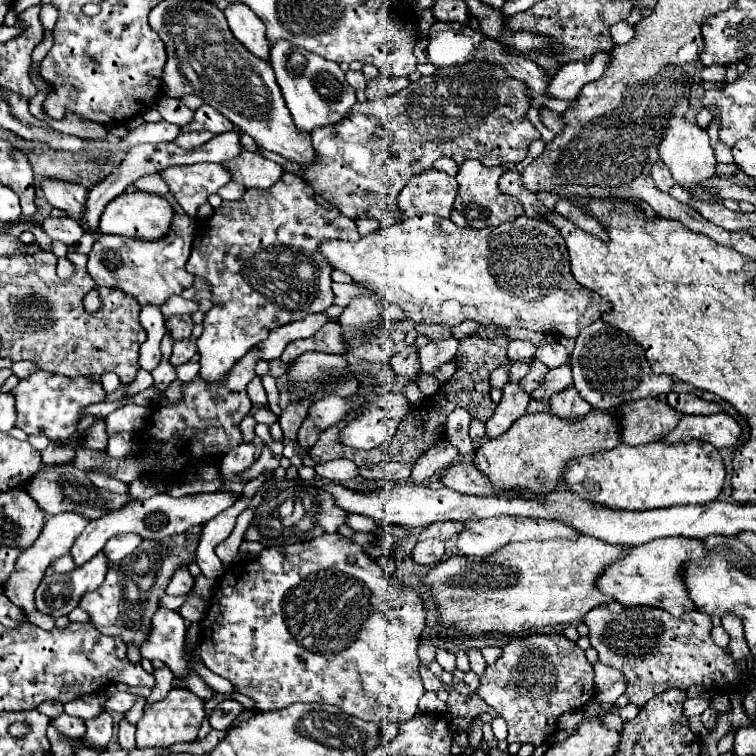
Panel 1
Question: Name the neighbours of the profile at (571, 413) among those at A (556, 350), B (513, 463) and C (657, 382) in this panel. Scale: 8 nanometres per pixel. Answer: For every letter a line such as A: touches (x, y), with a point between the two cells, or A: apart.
A: apart
B: touches (568, 419)
C: touches (582, 397)

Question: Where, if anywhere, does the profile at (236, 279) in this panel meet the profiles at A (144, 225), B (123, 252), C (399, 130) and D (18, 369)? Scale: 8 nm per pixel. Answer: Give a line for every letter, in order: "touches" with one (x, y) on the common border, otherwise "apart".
A: apart
B: touches (190, 253)
C: touches (327, 200)
D: apart

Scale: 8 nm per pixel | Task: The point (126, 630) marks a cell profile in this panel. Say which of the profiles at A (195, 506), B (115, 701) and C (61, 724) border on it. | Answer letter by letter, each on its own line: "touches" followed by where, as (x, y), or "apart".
A: touches (164, 537)
B: apart
C: apart

